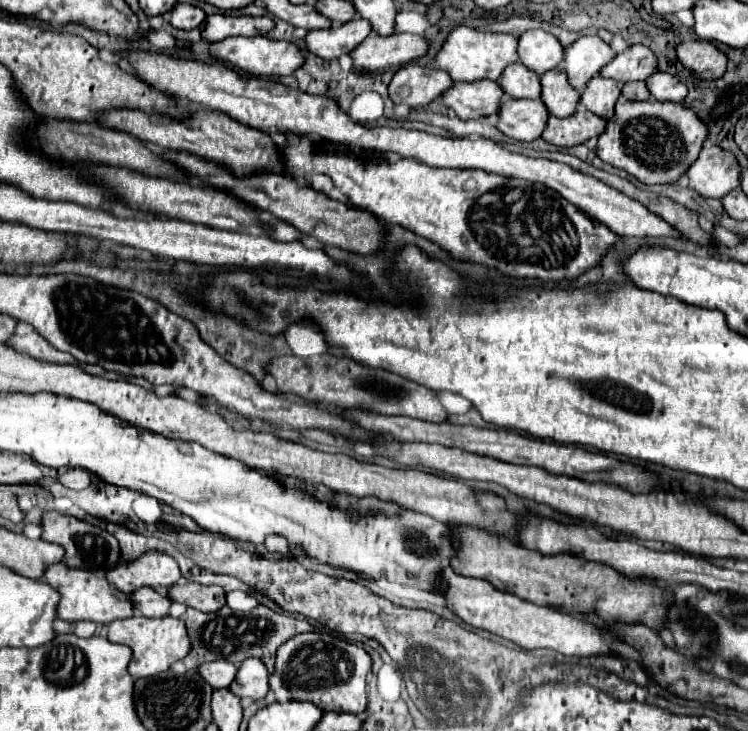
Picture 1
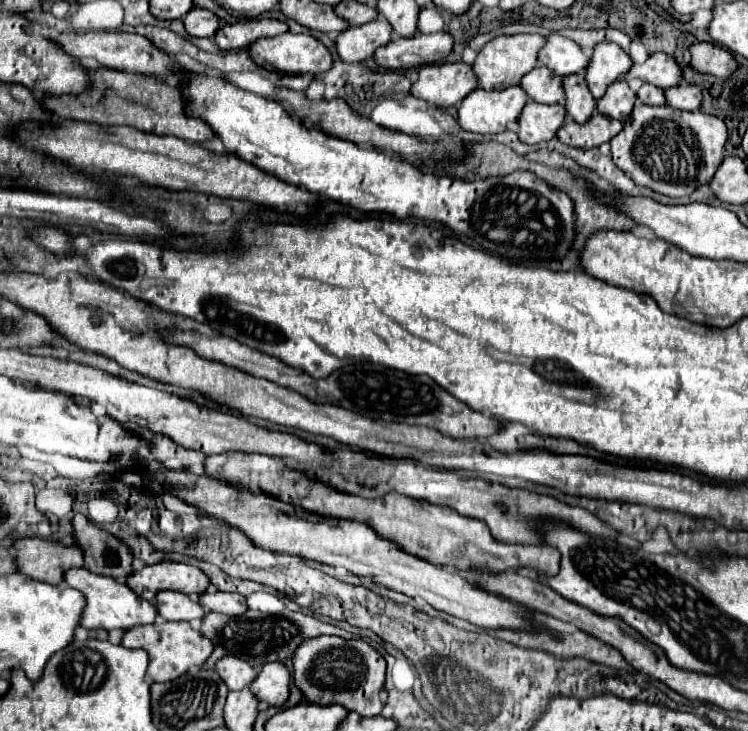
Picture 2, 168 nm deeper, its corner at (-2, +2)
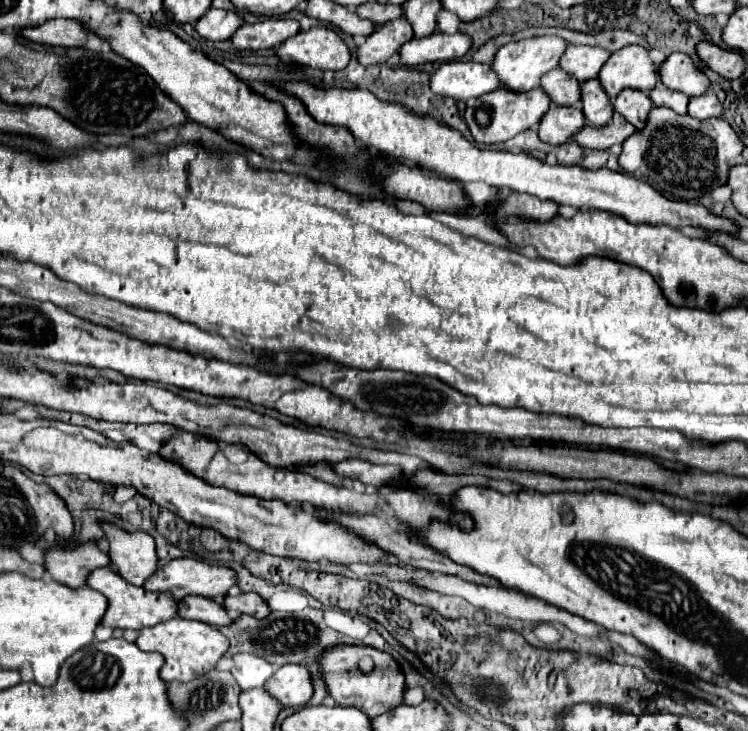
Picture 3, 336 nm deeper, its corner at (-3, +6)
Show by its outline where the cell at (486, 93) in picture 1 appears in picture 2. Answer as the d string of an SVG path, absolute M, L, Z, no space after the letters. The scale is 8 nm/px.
M507 87L501 91L473 89L459 107L459 125L475 133L501 133L519 117L527 93L521 87Z

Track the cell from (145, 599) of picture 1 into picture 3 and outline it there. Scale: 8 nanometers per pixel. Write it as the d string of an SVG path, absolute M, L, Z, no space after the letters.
M188 597L180 601L180 617L186 619L196 619L214 627L224 627L224 625L232 625L234 619L226 613L224 605L214 601L214 599L204 599L204 597Z

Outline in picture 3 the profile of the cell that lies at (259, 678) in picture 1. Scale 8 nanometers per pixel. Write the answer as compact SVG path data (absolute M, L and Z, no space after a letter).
M304 665L280 667L266 683L266 689L284 707L304 707L314 695L312 675Z

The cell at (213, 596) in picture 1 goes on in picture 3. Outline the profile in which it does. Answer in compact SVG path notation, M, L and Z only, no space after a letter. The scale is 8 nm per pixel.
M256 593L226 595L224 597L224 607L228 607L228 611L238 611L240 615L252 615L252 617L266 617L266 615L270 615L268 603Z

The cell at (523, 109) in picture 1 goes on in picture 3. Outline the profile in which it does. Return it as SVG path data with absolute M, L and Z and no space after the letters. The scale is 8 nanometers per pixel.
M552 105L548 115L540 121L538 137L550 145L568 143L582 127L586 125L586 117L580 107L556 107Z

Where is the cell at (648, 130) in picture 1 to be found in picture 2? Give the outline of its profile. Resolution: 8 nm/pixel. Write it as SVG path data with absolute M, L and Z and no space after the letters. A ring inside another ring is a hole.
M637 103L633 123L627 119L619 135L611 139L615 165L637 185L649 187L669 197L683 197L707 183L723 159L727 127L723 119L701 111L677 111L669 105L653 107ZM633 147L633 157L631 157Z

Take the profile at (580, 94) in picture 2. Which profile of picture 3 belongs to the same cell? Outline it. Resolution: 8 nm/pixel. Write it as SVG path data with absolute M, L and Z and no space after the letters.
M590 79L588 83L582 83L582 111L588 123L594 127L604 127L610 123L614 115L614 107L598 79Z

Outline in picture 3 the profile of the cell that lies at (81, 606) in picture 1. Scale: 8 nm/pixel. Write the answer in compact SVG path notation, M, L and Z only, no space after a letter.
M112 567L96 569L88 577L88 585L108 597L110 607L102 619L102 625L108 625L112 629L146 629L162 621L174 619L178 615L178 601L170 593L154 593L154 591L146 591L144 587L130 585L116 571L112 571Z

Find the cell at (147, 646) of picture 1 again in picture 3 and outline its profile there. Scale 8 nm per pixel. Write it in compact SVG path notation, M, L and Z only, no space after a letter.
M170 619L168 623L160 623L160 627L148 627L148 631L140 631L140 637L136 645L142 651L156 651L164 655L166 663L160 671L160 677L168 681L190 681L198 675L204 675L212 669L216 669L222 655L228 651L230 641L212 625L202 621L190 621L190 619Z

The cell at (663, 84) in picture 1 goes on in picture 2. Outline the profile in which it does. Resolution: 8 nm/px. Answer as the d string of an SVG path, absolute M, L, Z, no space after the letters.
M675 85L665 89L667 105L681 111L695 111L701 105L701 89L697 85Z

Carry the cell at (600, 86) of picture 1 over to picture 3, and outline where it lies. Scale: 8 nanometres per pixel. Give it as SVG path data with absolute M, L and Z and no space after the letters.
M622 91L614 101L614 111L624 115L638 131L646 127L648 113L652 109L652 101L642 91Z

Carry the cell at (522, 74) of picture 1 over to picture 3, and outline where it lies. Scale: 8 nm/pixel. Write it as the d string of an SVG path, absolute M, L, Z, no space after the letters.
M556 67L542 79L542 89L548 93L554 105L572 107L580 101L580 81L566 73L564 69Z

